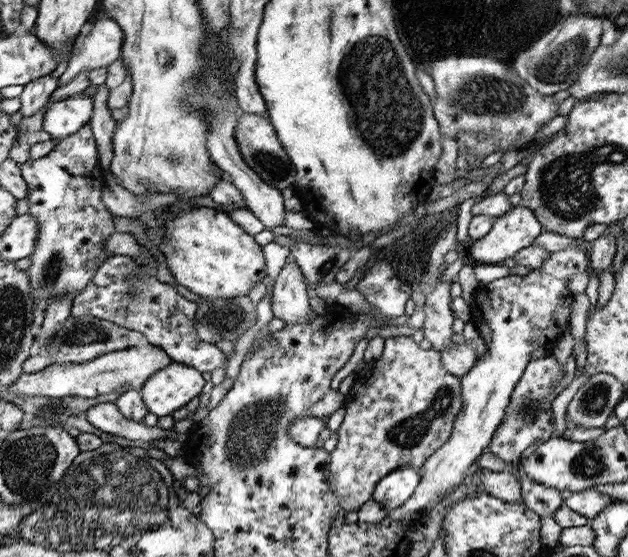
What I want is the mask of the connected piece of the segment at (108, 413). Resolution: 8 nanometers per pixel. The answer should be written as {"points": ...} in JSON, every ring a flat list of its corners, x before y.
{"points":[[103,402,87,409,86,419,94,427,134,441,154,441,154,439,171,438,181,442,188,441,190,432,178,435,174,429,160,429,157,426,149,428,142,422,128,419,119,409,115,402]]}

